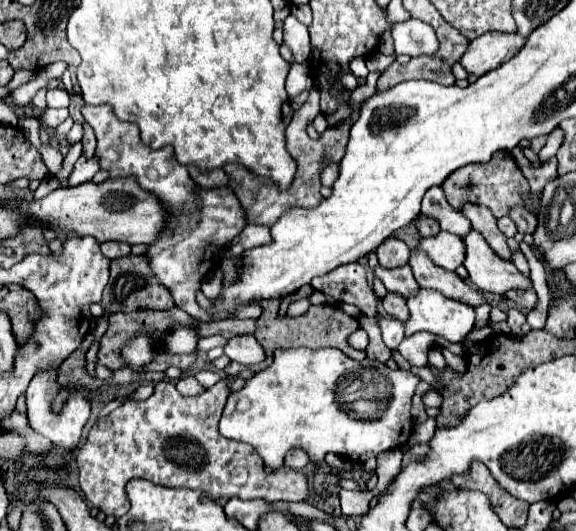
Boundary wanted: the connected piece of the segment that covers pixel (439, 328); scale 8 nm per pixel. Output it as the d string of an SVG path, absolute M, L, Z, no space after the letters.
M418 288L414 294L410 294L410 298L406 298L410 316L404 322L406 326L406 336L414 334L414 332L432 332L448 342L462 342L466 338L466 334L472 330L474 326L474 308L470 308L464 302L446 298L444 294L440 294L438 290L430 290L430 288Z

